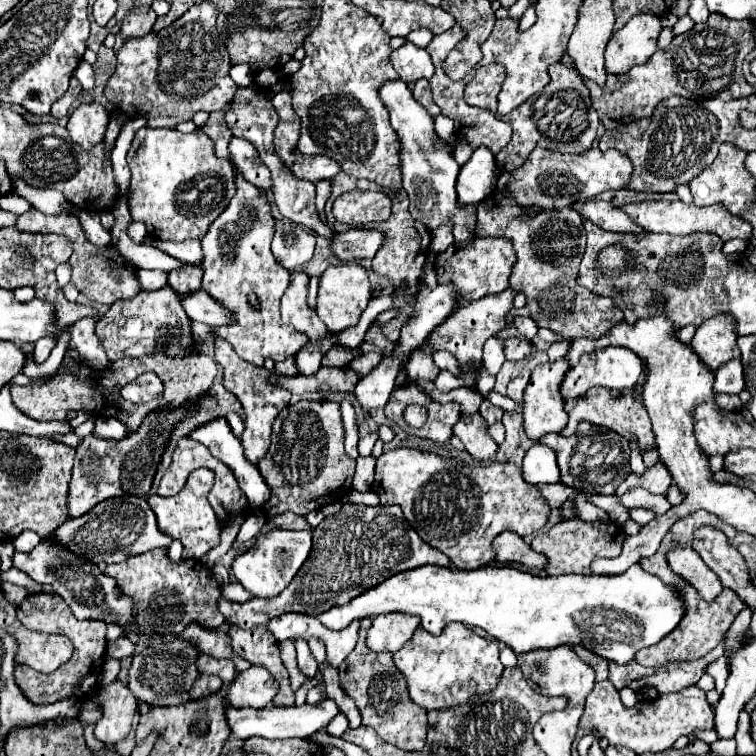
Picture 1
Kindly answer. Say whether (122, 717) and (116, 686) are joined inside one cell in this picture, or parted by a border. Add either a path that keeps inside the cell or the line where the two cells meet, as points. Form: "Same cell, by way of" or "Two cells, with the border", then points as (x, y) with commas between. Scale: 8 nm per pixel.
Same cell, by way of (119, 702)

